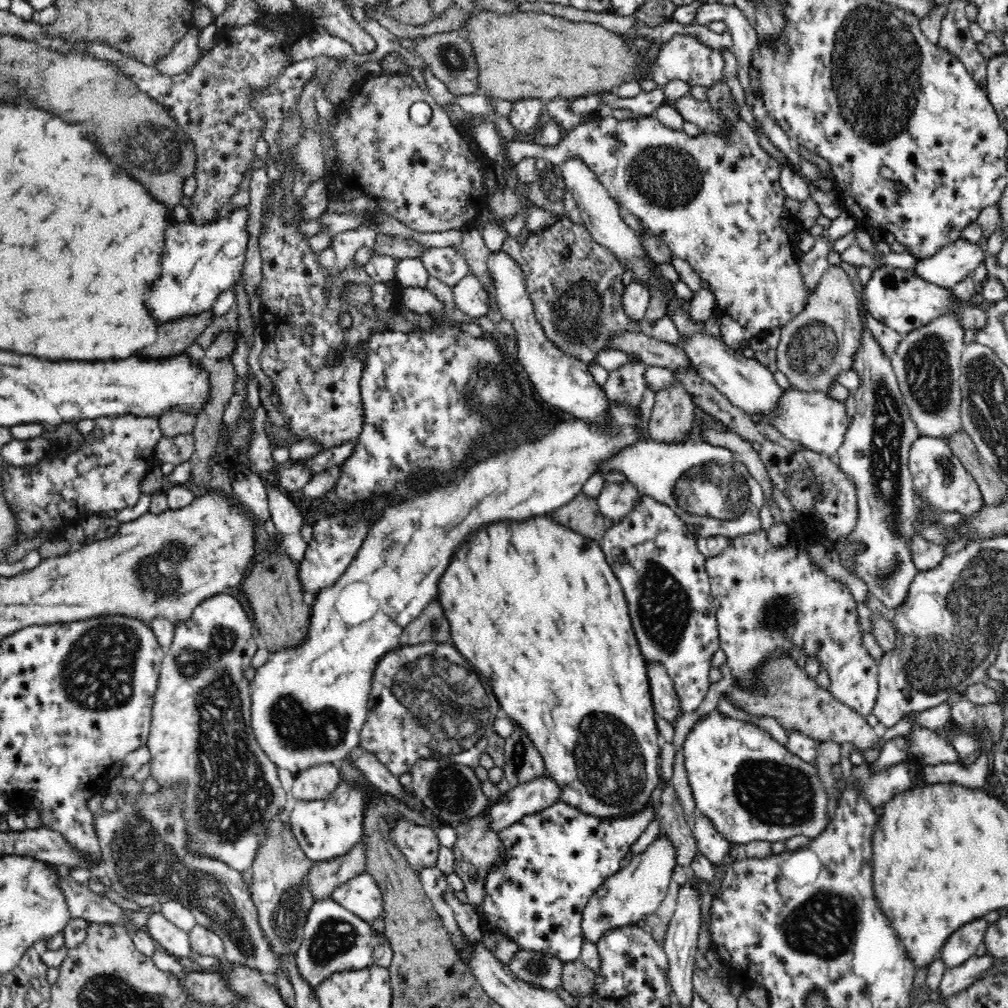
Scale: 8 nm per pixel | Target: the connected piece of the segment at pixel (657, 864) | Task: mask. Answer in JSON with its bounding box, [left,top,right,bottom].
[582,834,678,944]

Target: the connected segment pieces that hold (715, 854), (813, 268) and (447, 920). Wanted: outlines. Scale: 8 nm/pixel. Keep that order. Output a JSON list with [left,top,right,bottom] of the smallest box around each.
[[694,812,730,864],[798,234,834,292],[420,868,462,950]]

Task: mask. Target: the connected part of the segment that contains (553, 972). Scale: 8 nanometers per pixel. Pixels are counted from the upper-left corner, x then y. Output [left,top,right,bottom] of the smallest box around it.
[508,948,564,992]

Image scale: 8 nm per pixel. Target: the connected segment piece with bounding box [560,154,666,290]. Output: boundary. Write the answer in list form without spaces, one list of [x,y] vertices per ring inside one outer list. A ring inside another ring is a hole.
[[[570,154],[568,158],[564,158],[560,162],[560,170],[562,170],[562,178],[564,178],[564,186],[568,188],[568,192],[574,196],[578,208],[580,208],[580,214],[582,214],[582,220],[584,220],[584,226],[590,230],[592,238],[606,246],[614,258],[620,262],[620,266],[624,270],[632,270],[634,272],[634,282],[636,284],[642,284],[650,290],[652,282],[656,282],[658,278],[666,278],[664,272],[662,272],[662,266],[660,264],[652,264],[652,254],[648,254],[646,246],[644,246],[644,240],[640,238],[640,234],[628,226],[628,222],[622,218],[622,208],[620,204],[612,198],[610,190],[606,186],[600,184],[600,180],[596,178],[596,172],[592,172],[592,168],[588,168],[588,164],[580,158],[580,156],[574,156]]]

